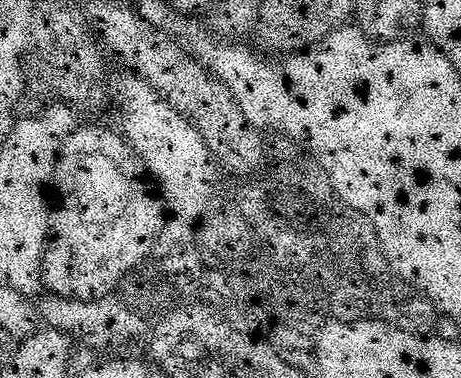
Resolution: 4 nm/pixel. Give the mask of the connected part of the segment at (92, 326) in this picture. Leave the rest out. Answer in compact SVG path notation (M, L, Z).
M56 293L43 294L37 304L39 320L49 329L66 333L90 349L110 349L136 340L144 331L145 318L126 304L117 294L94 300L76 300Z

